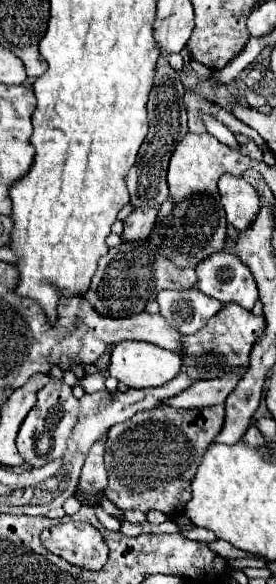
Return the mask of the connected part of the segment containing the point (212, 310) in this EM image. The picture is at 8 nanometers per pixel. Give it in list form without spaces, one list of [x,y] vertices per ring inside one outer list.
[[[199,289],[187,291],[161,291],[157,295],[161,315],[171,319],[183,335],[191,335],[207,325],[207,321],[221,309],[221,303],[207,297]]]

